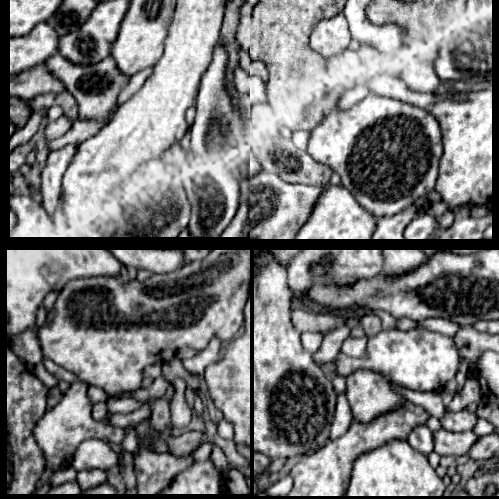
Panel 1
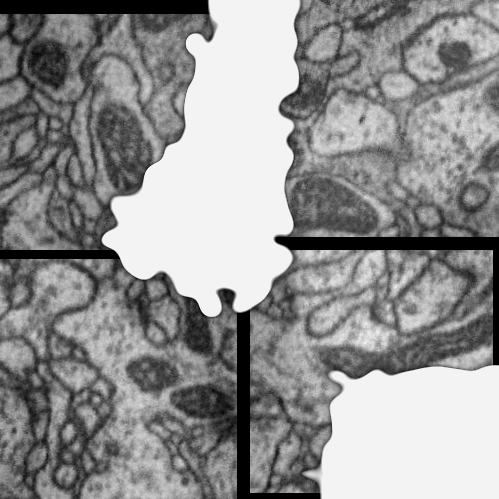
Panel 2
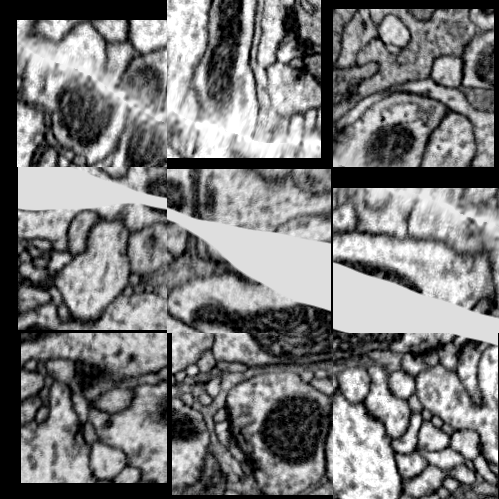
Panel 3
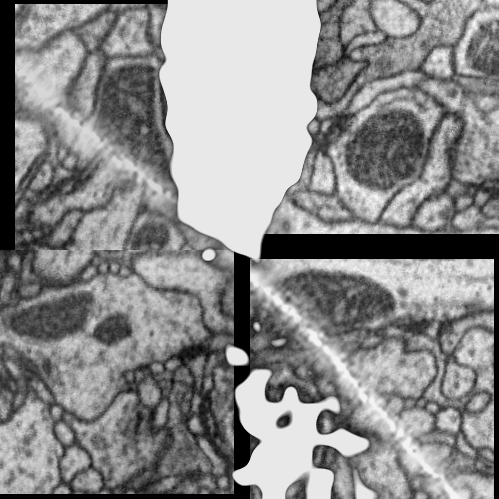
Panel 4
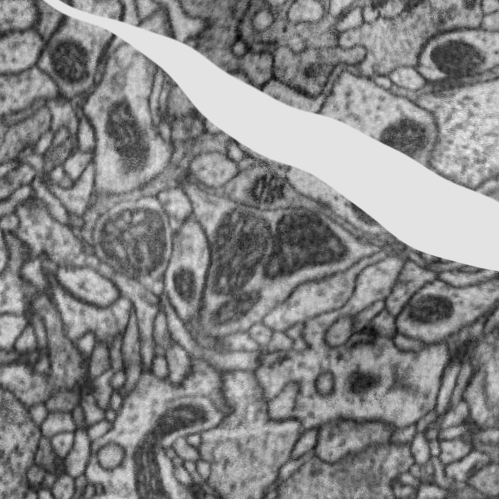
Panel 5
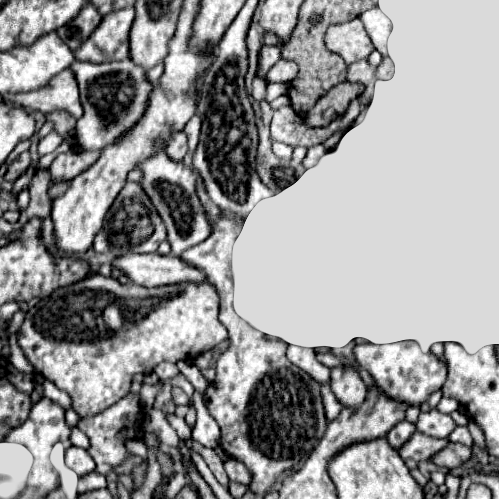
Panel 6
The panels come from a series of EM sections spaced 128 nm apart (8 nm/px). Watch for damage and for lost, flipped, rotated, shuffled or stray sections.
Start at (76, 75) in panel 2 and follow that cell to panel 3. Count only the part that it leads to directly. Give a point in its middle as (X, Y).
(149, 30)

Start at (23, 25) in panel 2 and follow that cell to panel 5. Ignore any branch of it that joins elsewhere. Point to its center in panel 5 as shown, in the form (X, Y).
(50, 15)

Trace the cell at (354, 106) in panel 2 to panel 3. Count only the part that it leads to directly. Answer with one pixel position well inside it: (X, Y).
(388, 143)

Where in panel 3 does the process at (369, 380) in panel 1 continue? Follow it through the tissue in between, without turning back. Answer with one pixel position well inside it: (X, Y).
(354, 381)

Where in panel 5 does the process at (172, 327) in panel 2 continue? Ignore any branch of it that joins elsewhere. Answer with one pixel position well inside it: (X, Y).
(179, 363)

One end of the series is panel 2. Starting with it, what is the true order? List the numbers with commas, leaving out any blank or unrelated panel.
2, 5, 1, 6, 4, 3

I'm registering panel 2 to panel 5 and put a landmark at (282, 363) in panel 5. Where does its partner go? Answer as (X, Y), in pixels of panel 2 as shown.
(285, 340)

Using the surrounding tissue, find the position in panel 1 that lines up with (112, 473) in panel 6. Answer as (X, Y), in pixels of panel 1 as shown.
(129, 463)

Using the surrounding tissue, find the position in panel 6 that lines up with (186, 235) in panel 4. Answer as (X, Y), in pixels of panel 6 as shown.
(162, 225)

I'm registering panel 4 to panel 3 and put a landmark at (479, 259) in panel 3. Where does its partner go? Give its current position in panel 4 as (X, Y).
(446, 267)

